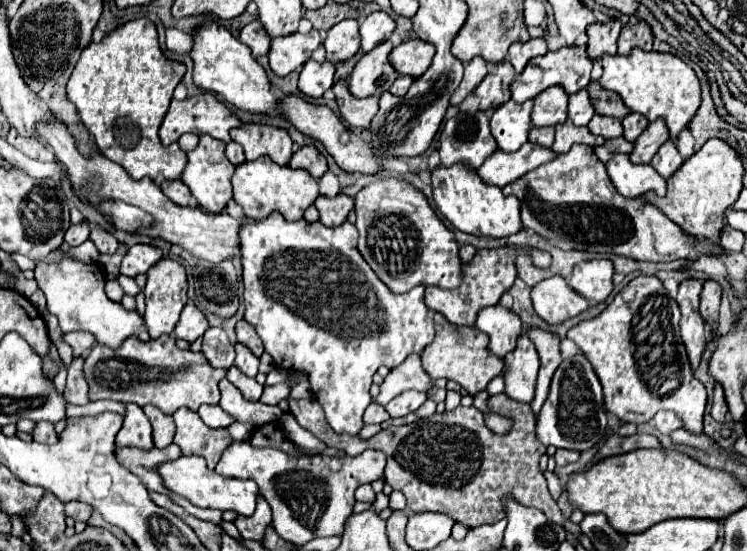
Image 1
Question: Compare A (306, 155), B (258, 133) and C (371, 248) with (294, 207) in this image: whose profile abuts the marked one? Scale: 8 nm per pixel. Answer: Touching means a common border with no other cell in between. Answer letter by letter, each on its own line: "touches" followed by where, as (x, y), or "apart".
A: touches (303, 169)
B: touches (269, 158)
C: apart

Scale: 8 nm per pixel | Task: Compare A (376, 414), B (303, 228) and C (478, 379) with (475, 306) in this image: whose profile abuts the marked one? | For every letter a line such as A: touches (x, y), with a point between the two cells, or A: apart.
A: apart
B: touches (425, 302)
C: touches (452, 322)

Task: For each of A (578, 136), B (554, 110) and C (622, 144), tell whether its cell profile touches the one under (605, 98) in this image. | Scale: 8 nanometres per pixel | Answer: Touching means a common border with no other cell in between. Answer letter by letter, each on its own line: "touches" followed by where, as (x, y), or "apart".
A: apart
B: apart
C: apart

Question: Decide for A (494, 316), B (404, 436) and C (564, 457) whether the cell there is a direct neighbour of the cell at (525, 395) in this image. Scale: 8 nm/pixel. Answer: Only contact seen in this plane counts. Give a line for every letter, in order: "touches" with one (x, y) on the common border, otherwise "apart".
A: touches (515, 347)
B: touches (515, 400)
C: apart

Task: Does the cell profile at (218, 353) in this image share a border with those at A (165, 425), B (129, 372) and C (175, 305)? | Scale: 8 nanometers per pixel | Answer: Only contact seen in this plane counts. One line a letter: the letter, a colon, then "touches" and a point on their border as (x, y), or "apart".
A: apart
B: touches (210, 361)
C: apart

